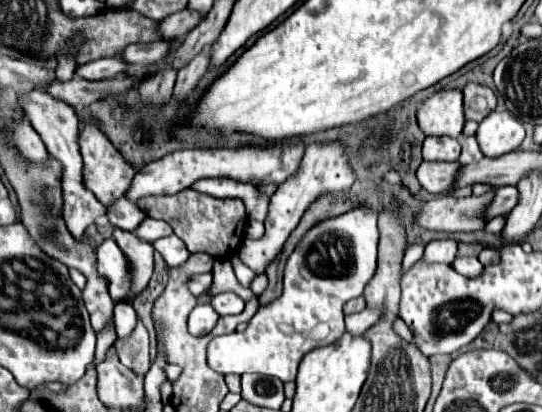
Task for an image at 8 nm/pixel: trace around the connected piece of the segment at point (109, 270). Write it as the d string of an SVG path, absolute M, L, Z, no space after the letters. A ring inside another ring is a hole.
M105 239L101 245L95 247L95 267L97 273L107 279L109 295L113 301L123 301L129 299L129 281L131 277L127 275L127 259L123 257L121 249L113 239Z

